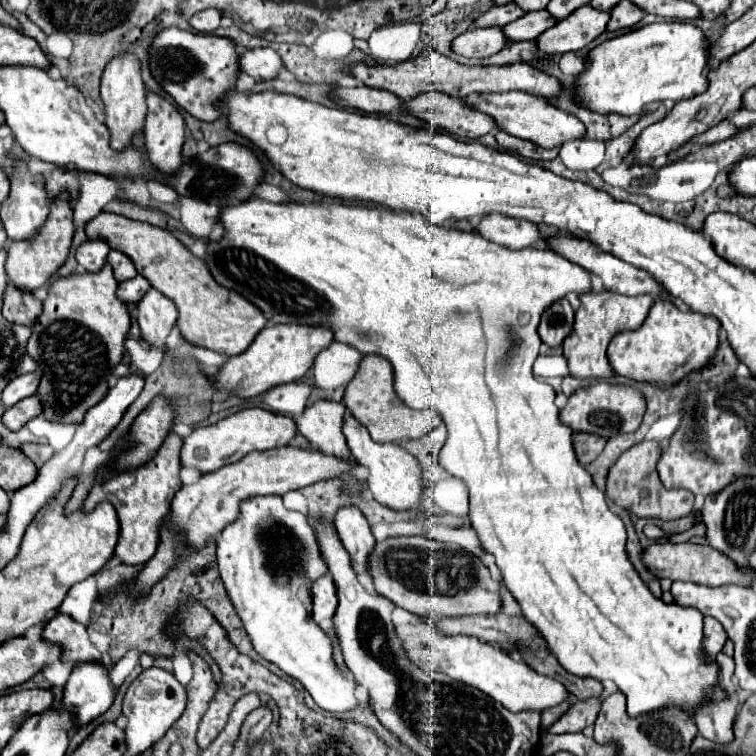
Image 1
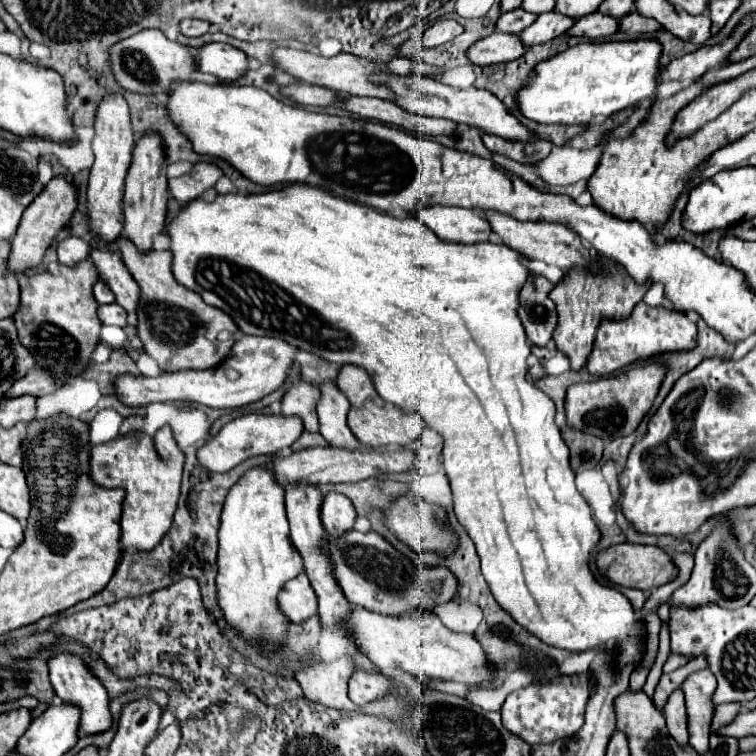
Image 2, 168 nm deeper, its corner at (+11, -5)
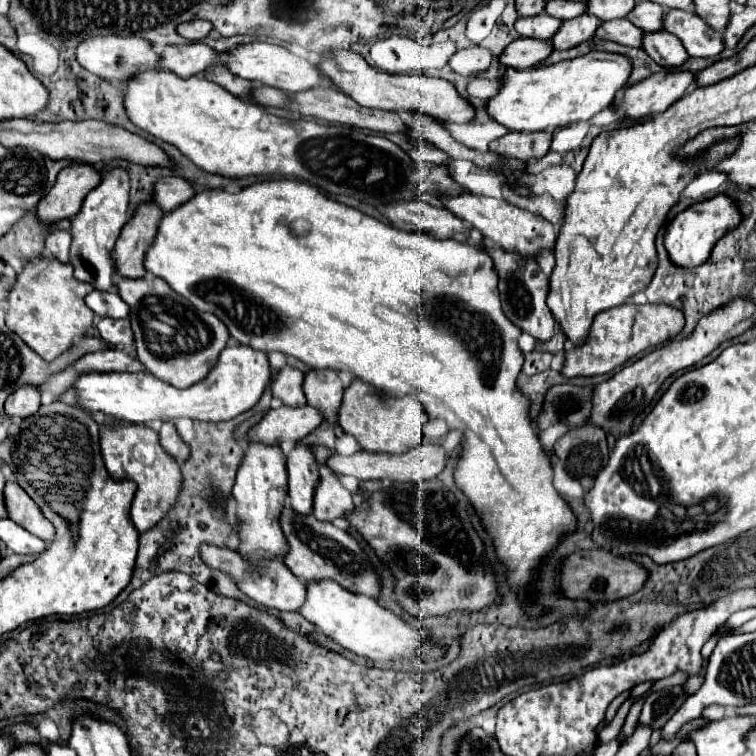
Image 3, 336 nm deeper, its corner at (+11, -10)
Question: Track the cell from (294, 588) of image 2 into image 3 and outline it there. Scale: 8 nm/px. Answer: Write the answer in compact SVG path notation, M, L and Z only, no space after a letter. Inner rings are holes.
M202 546L202 560L210 566L210 568L218 568L224 570L226 574L230 574L234 578L234 582L238 584L238 588L250 596L254 602L266 606L266 608L274 608L278 612L298 612L300 604L304 604L306 598L306 584L296 578L292 574L292 570L288 570L288 566L284 566L284 562L266 562L262 564L264 568L260 568L260 574L252 572L252 566L248 562L244 562L244 558L240 558L238 552L234 550L224 550L224 548L216 548L216 546Z

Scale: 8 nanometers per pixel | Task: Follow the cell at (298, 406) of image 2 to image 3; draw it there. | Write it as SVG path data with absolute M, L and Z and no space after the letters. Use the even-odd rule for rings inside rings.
M286 366L276 374L270 388L274 398L280 398L284 406L304 406L306 398L304 398L302 382L304 382L304 374L296 368Z

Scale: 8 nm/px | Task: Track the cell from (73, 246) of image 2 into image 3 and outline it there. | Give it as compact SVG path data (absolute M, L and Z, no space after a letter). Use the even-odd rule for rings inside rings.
M52 230L46 238L46 248L60 260L70 262L70 232L64 230Z

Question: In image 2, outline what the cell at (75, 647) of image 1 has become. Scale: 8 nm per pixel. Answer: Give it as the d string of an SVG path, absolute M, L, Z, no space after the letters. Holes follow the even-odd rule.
M56 655L48 663L50 667L50 681L54 687L56 697L60 697L62 703L76 705L80 709L80 733L82 735L96 735L104 733L112 727L112 715L110 715L110 697L102 683L90 673L90 669L82 663L80 657L76 655Z

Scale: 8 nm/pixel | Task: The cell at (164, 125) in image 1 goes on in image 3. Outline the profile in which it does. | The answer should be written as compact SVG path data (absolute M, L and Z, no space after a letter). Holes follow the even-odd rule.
M154 200L140 202L132 218L124 224L120 238L114 246L114 260L116 260L116 272L126 278L144 278L144 254L148 252L148 246L152 246L152 238L156 236L160 218L164 212L156 206Z

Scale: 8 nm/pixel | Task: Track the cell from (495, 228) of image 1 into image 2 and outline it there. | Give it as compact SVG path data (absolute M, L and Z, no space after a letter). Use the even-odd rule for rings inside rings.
M430 205L430 207L422 207L416 213L416 217L444 241L482 243L488 241L488 235L492 233L484 217L472 209Z

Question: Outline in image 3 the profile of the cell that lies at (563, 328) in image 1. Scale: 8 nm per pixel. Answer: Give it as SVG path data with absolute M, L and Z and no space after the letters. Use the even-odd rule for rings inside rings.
M488 250L488 254L496 262L496 270L500 276L500 296L502 296L502 308L504 314L512 324L516 324L522 332L534 336L540 342L546 342L554 336L554 316L550 308L546 306L546 296L550 292L550 280L542 272L536 260L522 258L518 254L510 254L504 250Z

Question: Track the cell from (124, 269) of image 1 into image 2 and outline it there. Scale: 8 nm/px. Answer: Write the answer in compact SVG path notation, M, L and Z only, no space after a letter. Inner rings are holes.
M96 283L94 285L94 299L98 301L98 305L106 305L106 303L114 303L114 293L104 285L104 283Z

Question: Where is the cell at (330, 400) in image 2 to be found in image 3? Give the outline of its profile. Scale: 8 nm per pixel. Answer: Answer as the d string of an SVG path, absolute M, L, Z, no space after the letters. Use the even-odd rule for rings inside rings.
M310 370L304 376L304 394L308 406L320 410L324 422L334 426L334 418L342 406L342 392L344 386L336 376L336 370Z

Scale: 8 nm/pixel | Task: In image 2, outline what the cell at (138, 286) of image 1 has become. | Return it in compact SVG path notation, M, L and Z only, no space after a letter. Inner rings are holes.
M100 305L98 307L98 317L104 325L116 325L116 327L126 327L128 325L128 313L118 305Z

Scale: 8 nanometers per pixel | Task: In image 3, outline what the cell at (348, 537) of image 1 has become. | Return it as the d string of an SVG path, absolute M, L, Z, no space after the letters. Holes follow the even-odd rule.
M326 474L320 478L320 484L316 486L316 498L314 498L314 516L320 522L332 522L336 518L344 518L352 514L354 504L350 492L340 484L340 480L334 474Z

